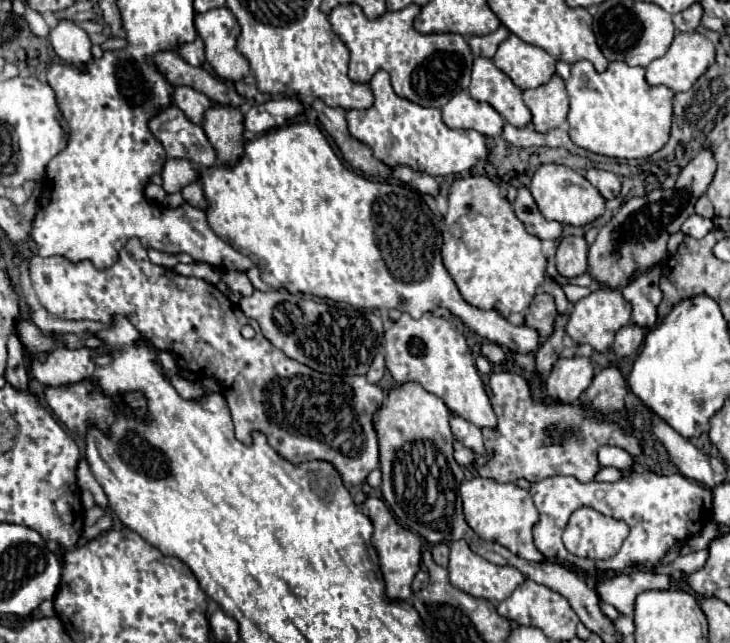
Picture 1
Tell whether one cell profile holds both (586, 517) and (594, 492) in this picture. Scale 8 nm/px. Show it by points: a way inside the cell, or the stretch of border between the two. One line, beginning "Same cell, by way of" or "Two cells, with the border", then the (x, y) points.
Two cells, with the border (626, 523), (623, 520), (603, 515), (593, 508), (581, 507), (571, 515), (562, 536)

